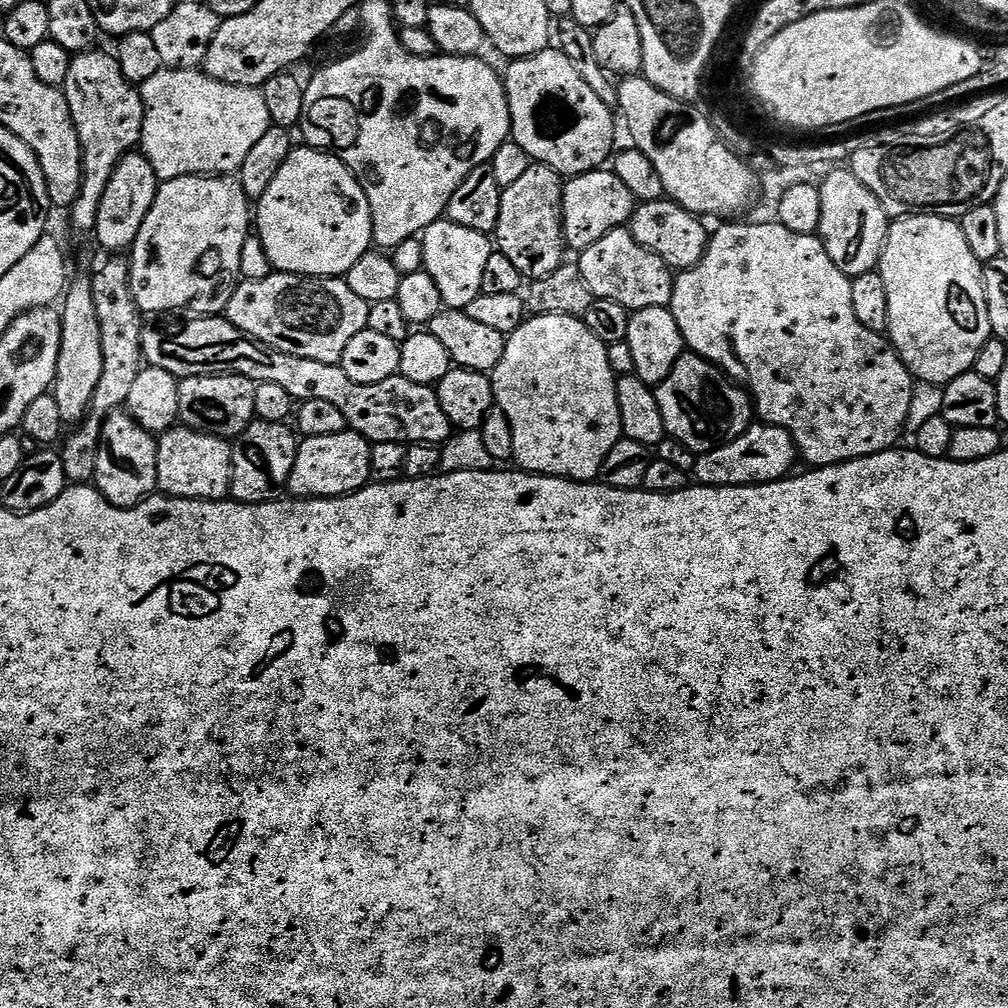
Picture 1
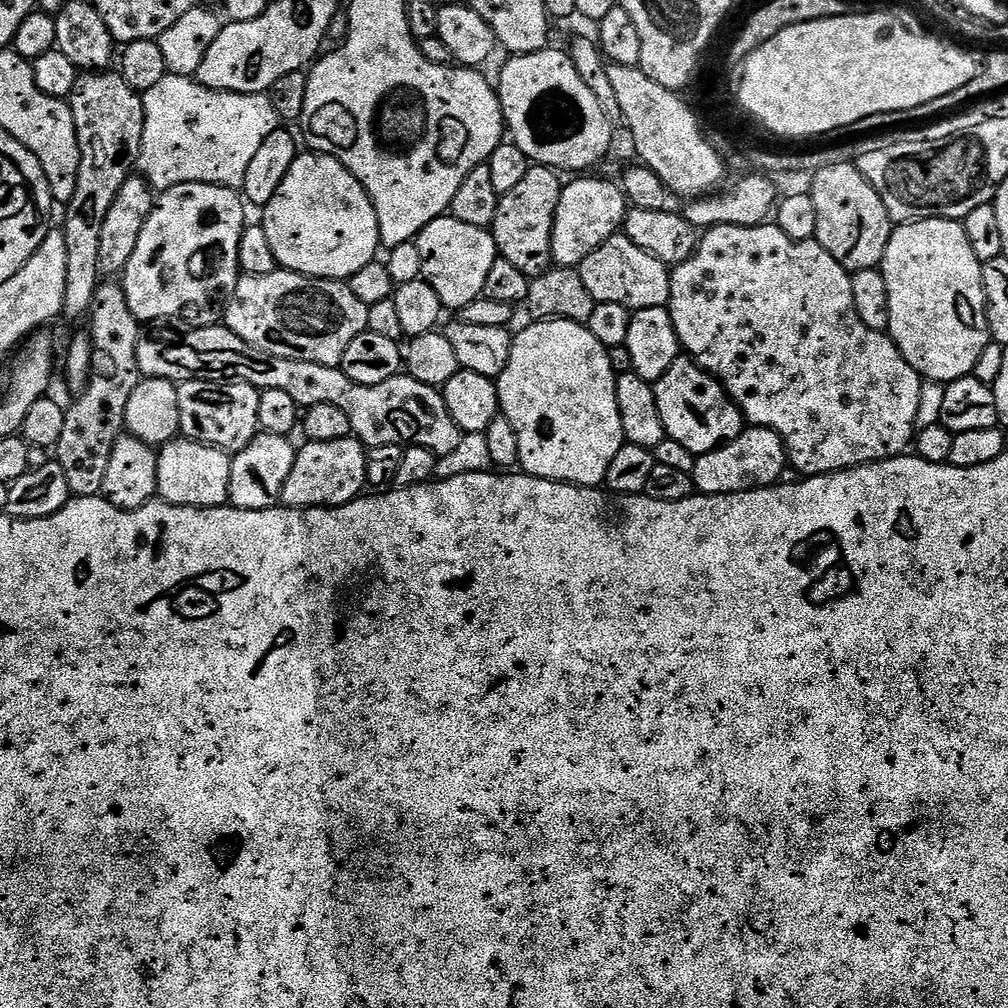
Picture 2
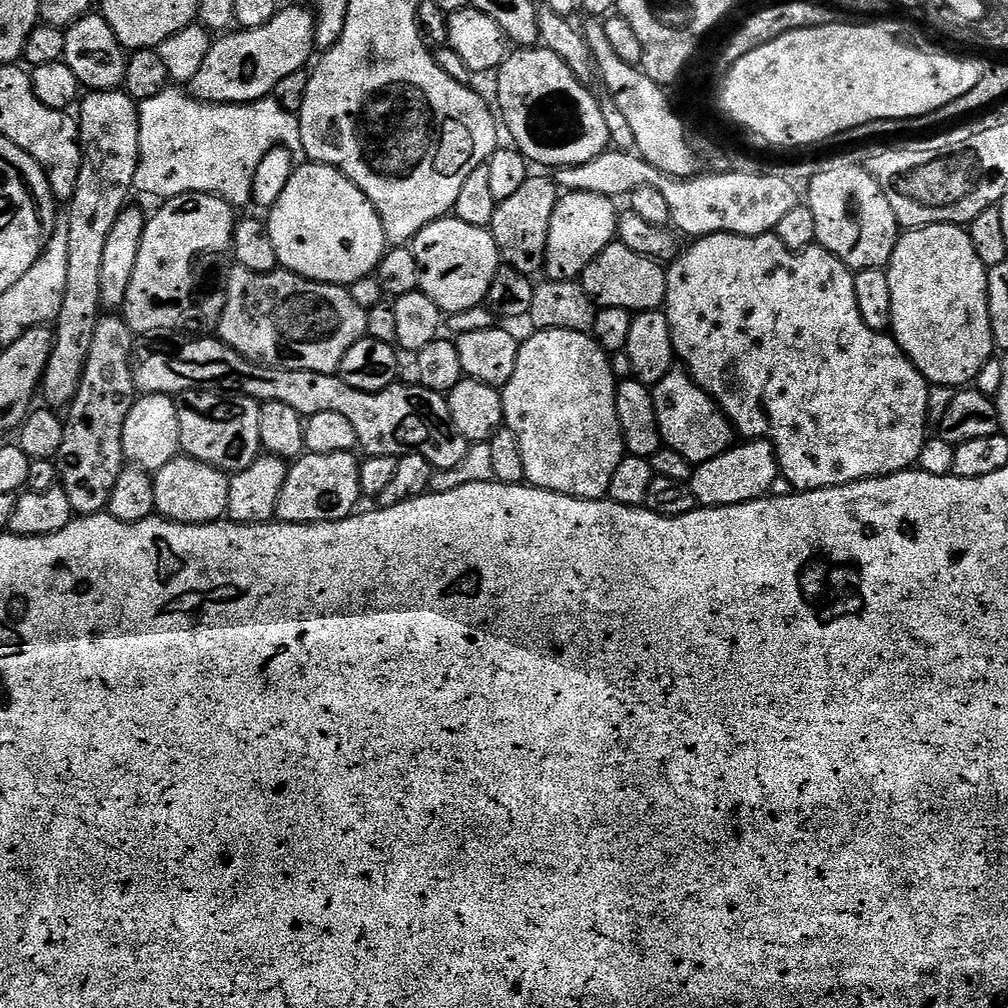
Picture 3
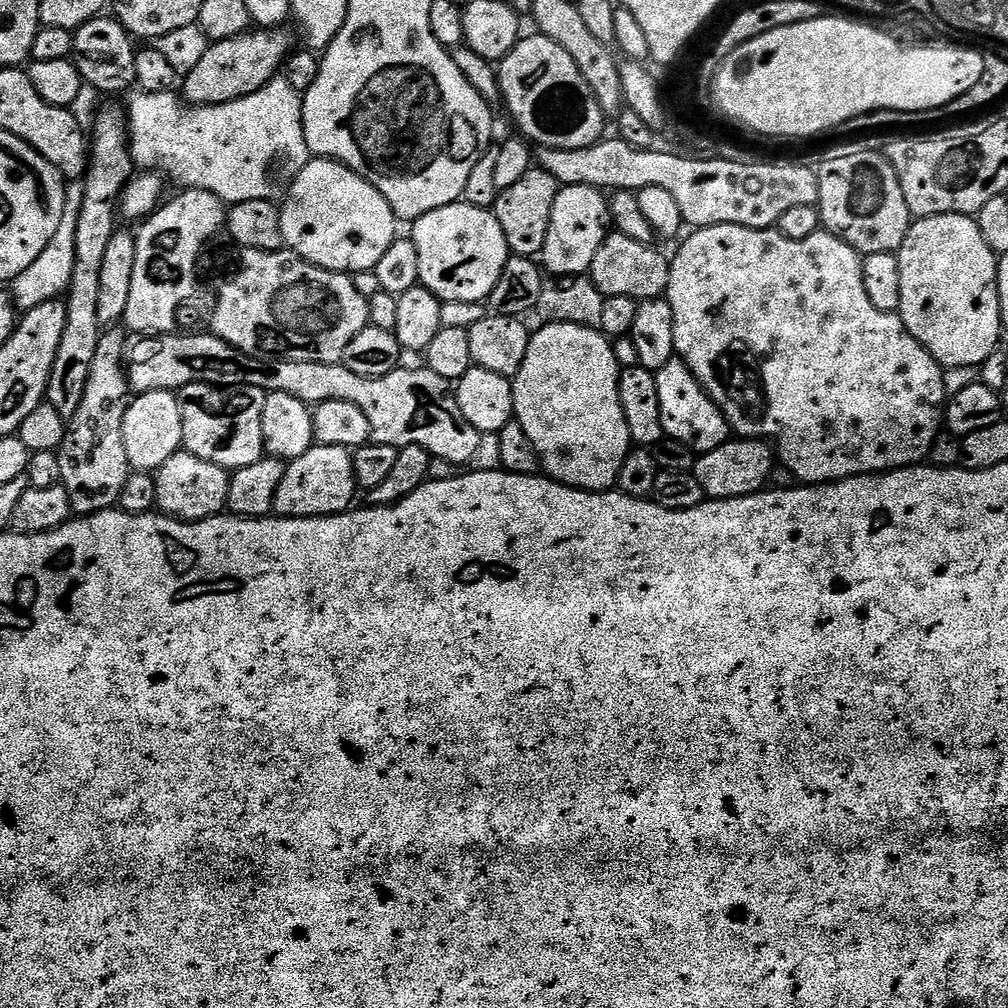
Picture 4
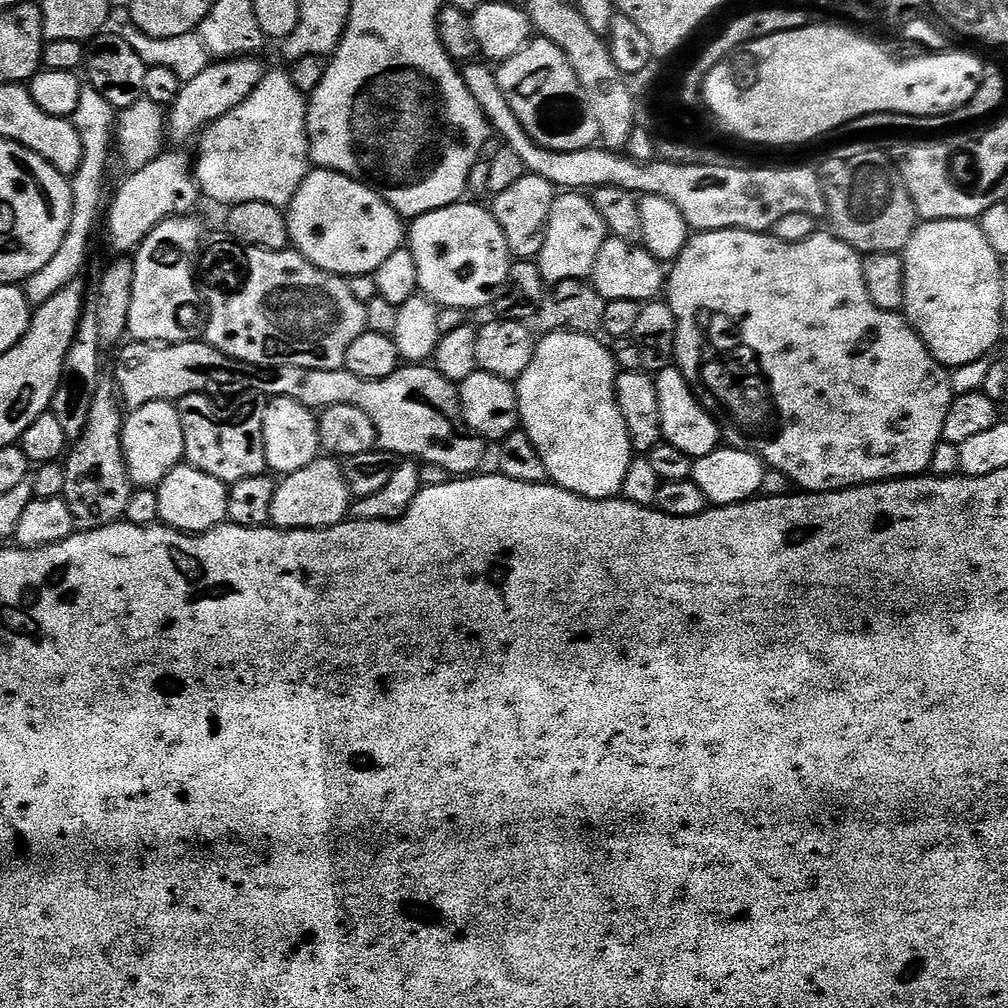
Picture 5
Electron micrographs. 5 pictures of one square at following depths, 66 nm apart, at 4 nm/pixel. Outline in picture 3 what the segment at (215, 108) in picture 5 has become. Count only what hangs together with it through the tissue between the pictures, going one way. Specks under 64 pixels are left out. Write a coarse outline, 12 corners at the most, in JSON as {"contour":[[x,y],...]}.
{"contour":[[311,7],[224,36],[210,58],[240,72],[197,75],[199,99],[242,104],[275,93],[316,44]]}

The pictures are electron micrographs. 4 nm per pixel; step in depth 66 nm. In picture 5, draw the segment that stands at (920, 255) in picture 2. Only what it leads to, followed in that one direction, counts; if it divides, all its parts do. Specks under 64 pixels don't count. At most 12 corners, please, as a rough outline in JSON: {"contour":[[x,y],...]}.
{"contour":[[976,220],[917,223],[908,327],[948,370],[1000,340],[1001,257]]}

